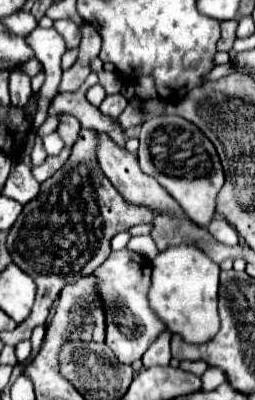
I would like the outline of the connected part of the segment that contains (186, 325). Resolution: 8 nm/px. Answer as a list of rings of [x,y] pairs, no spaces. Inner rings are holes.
[[[177,244],[159,252],[153,260],[153,284],[149,290],[149,302],[155,314],[165,326],[183,336],[187,342],[207,342],[219,330],[217,316],[217,290],[219,290],[219,266],[195,244]]]

